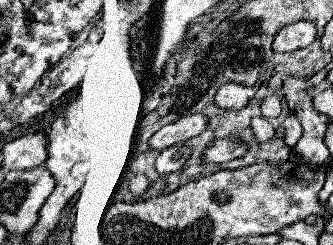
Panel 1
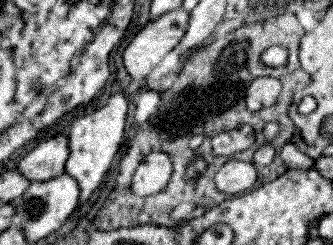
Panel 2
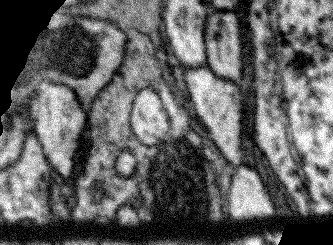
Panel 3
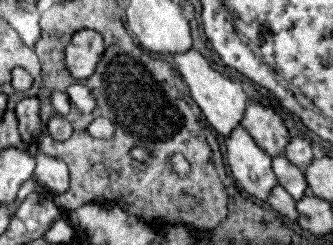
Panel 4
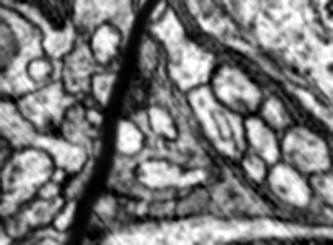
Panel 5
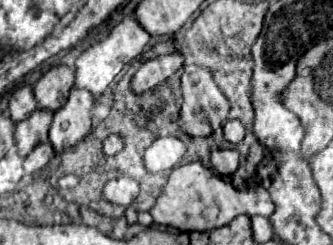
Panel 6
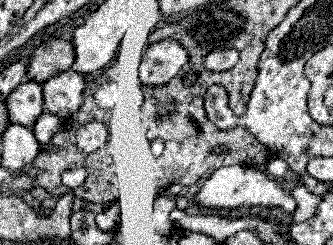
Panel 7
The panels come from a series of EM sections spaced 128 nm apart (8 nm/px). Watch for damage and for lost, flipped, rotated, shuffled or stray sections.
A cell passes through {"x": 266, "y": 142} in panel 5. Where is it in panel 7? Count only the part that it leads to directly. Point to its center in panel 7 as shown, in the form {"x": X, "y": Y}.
{"x": 26, "y": 102}

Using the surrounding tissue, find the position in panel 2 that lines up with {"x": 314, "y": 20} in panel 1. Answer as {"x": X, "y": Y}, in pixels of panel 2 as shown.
{"x": 288, "y": 43}

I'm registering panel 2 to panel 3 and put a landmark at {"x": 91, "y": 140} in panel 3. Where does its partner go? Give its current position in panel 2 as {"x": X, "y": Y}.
{"x": 194, "y": 212}

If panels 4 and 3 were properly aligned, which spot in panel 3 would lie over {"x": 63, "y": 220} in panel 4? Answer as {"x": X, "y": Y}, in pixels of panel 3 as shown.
{"x": 39, "y": 172}

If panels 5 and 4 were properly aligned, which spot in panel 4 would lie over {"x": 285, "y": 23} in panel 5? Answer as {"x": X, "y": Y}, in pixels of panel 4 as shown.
{"x": 302, "y": 41}

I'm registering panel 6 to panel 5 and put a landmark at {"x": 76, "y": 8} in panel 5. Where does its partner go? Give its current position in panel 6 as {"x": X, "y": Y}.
{"x": 265, "y": 24}

